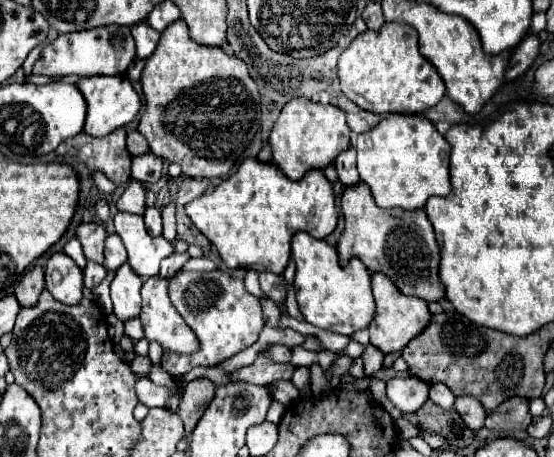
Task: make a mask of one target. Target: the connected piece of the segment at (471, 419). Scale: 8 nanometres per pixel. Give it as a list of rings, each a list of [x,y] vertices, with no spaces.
[[[458,397],[454,409],[458,411],[458,415],[464,419],[464,423],[466,423],[472,431],[478,431],[478,429],[484,425],[486,411],[484,411],[484,407],[482,407],[476,399]]]

